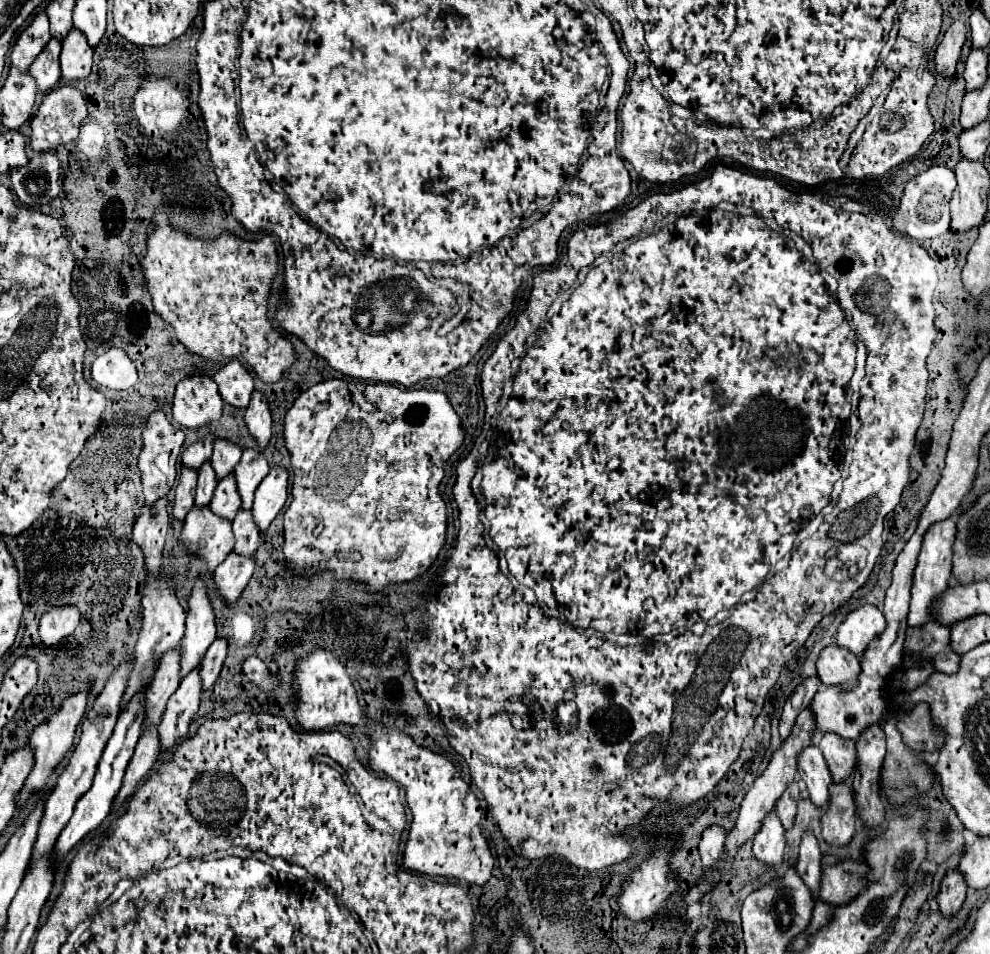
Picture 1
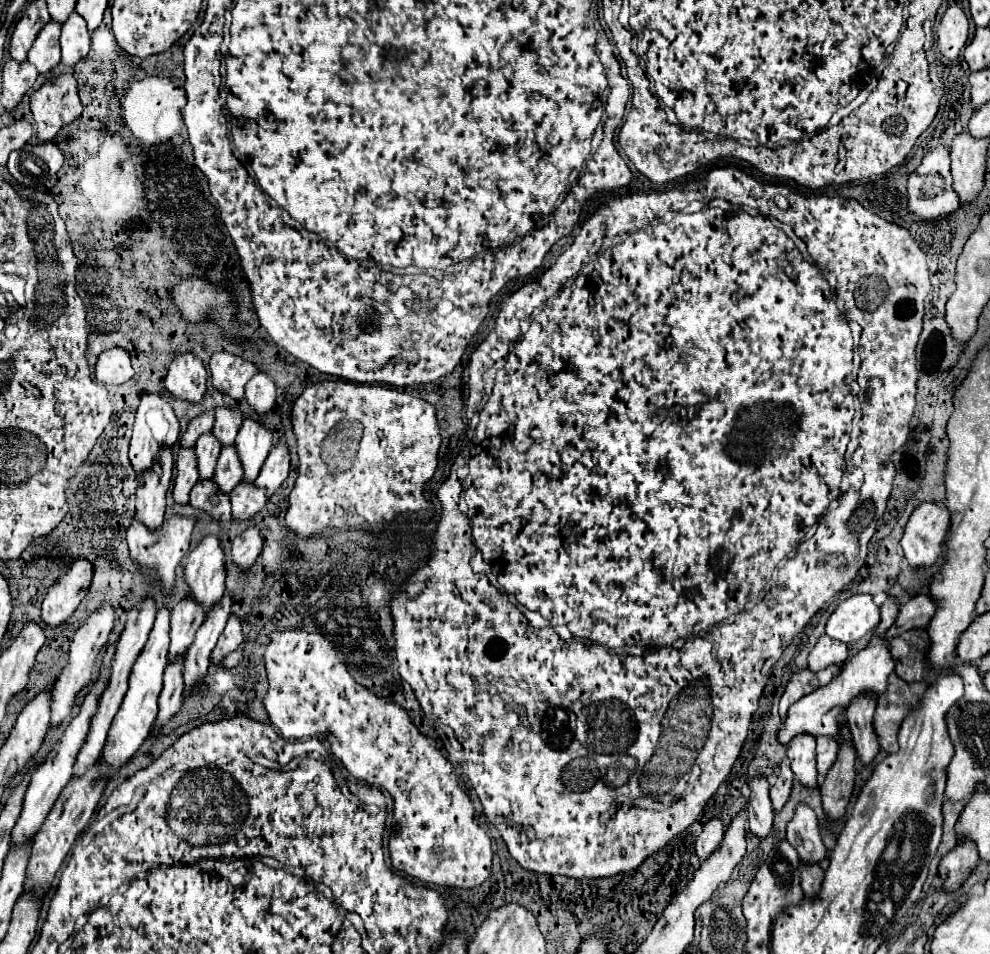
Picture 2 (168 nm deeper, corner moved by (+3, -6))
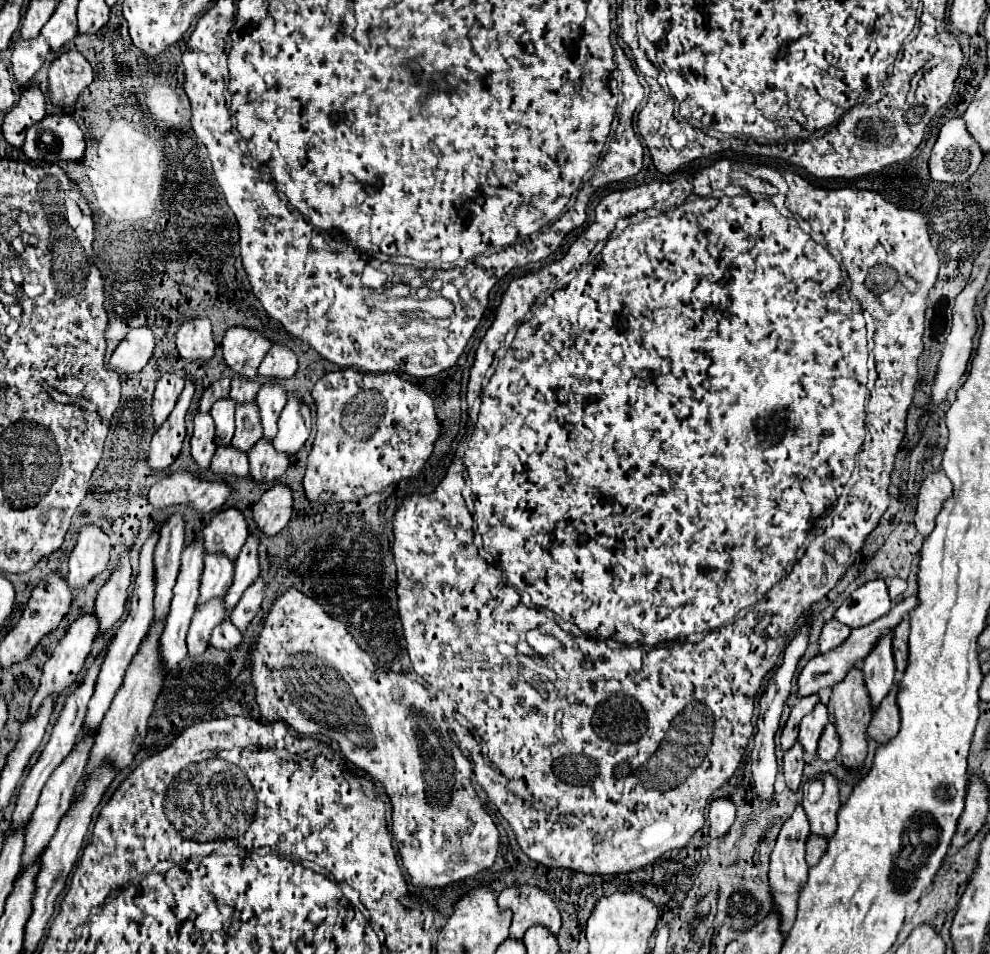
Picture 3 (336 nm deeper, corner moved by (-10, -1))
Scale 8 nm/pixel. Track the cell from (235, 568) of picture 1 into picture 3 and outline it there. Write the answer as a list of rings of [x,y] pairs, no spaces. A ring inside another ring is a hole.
[[[274,485],[252,507],[254,521],[266,537],[278,535],[292,517],[292,493],[288,487]]]

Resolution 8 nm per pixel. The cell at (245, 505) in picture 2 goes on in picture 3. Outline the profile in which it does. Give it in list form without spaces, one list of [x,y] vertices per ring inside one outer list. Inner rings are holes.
[[[260,439],[248,455],[250,461],[250,475],[260,485],[274,485],[288,469],[290,461],[286,455],[278,455],[272,447],[272,443],[266,443],[266,439]]]

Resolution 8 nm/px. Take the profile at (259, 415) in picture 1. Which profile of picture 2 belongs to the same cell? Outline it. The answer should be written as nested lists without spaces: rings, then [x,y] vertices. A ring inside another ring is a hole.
[[[257,372],[257,376],[249,380],[249,386],[245,386],[245,398],[257,416],[265,416],[275,406],[275,396],[275,382],[265,372]]]

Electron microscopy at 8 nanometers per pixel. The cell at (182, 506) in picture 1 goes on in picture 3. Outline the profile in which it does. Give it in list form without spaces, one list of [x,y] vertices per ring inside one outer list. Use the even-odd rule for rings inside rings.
[[[198,413],[194,417],[194,433],[192,433],[190,445],[192,445],[192,457],[198,465],[198,471],[204,473],[210,467],[210,459],[216,451],[216,447],[214,447],[214,421],[212,421],[210,413],[206,413],[206,415]]]

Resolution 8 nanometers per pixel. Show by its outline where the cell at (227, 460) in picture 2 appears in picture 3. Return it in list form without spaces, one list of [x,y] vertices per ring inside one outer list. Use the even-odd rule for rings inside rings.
[[[244,403],[236,409],[236,433],[232,439],[232,447],[248,453],[260,437],[262,427],[258,423],[258,407],[256,403]]]

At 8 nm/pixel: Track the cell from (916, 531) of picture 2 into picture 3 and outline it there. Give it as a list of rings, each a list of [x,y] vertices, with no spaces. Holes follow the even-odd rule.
[[[942,471],[932,473],[924,479],[918,493],[918,507],[914,515],[914,525],[922,537],[928,537],[932,533],[934,519],[942,511],[944,501],[952,497],[950,493],[952,493],[952,483]]]

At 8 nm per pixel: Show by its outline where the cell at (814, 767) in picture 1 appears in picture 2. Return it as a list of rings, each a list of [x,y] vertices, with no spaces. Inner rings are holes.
[[[801,734],[797,738],[793,738],[787,744],[787,752],[789,752],[789,766],[795,774],[795,778],[807,786],[807,788],[815,788],[817,786],[817,768],[815,768],[815,736],[809,734]]]

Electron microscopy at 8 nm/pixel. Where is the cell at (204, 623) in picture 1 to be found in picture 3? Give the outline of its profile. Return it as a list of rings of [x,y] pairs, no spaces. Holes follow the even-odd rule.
[[[226,509],[210,519],[202,531],[202,537],[206,553],[220,553],[228,561],[236,561],[242,543],[248,539],[248,525],[240,511]]]

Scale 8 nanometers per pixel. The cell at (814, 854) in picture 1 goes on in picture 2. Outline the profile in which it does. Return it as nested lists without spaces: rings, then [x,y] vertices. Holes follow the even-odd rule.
[[[807,804],[795,806],[795,814],[787,824],[787,840],[799,852],[803,862],[817,862],[827,854],[817,816]]]

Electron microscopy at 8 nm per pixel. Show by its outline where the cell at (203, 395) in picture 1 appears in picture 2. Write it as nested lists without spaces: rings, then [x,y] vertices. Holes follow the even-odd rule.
[[[181,352],[169,364],[169,372],[165,376],[165,388],[169,394],[187,400],[187,402],[201,402],[205,394],[207,370],[203,360],[193,352]]]

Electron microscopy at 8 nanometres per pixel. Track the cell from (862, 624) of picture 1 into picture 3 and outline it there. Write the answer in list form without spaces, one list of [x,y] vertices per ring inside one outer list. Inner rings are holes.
[[[876,579],[852,591],[850,597],[838,607],[834,617],[850,629],[858,629],[888,615],[890,607],[892,605],[886,583],[882,579]]]

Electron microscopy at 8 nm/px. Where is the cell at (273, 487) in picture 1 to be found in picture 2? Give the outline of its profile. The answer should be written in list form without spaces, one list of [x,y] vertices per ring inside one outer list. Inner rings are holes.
[[[277,442],[271,450],[269,450],[269,456],[257,476],[257,486],[265,486],[267,488],[267,494],[271,496],[281,484],[283,480],[287,478],[289,474],[289,448],[285,442]]]

